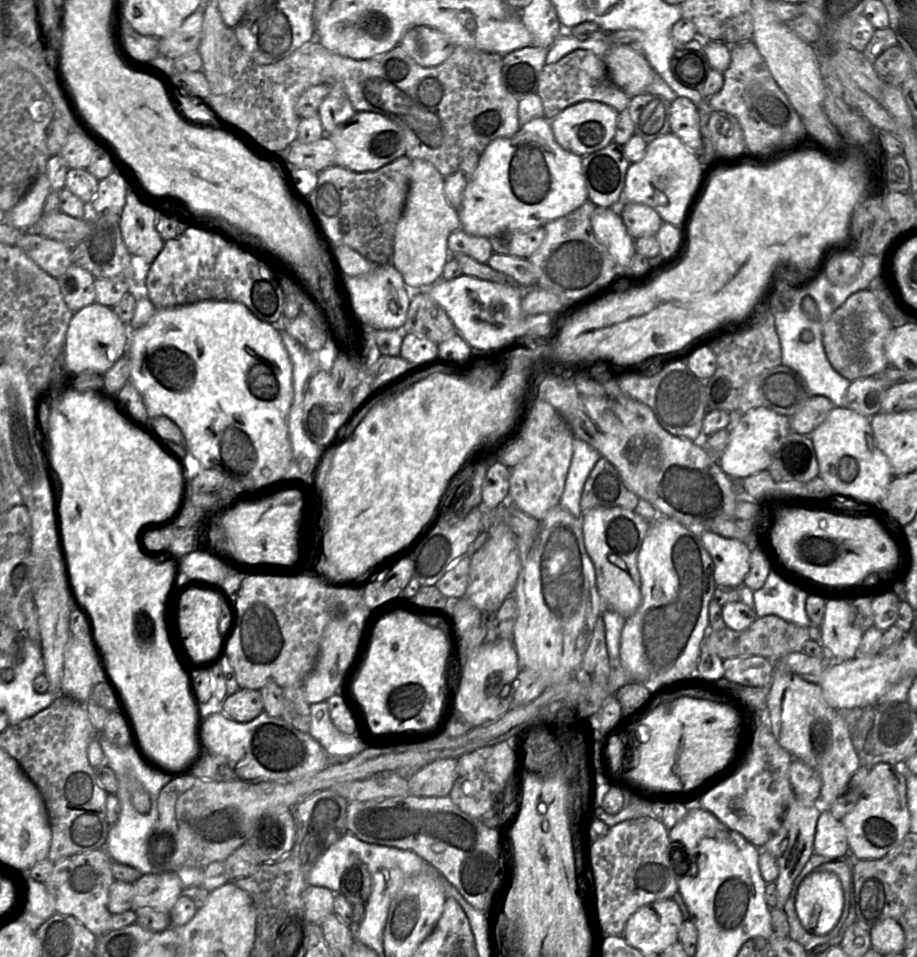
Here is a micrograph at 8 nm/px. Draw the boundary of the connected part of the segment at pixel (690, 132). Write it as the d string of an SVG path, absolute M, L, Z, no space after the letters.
M677 97L670 105L670 132L676 135L698 158L704 153L698 107L685 97Z

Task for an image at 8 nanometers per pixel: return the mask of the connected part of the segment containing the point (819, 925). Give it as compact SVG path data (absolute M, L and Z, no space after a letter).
M813 871L798 887L795 909L803 928L810 934L829 933L838 923L844 905L842 884L829 871Z

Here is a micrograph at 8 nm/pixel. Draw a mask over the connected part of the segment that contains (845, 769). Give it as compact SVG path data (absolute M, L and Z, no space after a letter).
M783 660L772 662L773 679L766 705L773 736L793 759L801 760L818 772L822 783L818 804L823 810L829 810L861 766L861 759L853 747L845 720L827 704L820 686L790 672Z

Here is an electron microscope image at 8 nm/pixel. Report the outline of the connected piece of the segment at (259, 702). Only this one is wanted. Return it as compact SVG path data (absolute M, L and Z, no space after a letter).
M239 689L228 695L222 703L222 713L236 722L250 722L264 711L263 699L259 690Z

